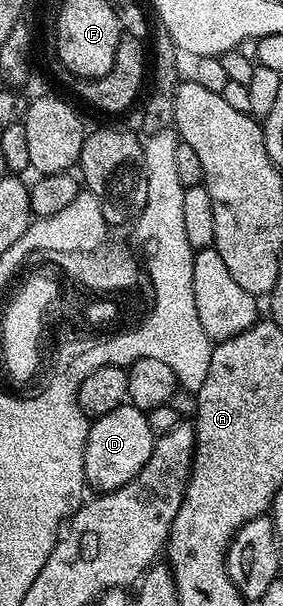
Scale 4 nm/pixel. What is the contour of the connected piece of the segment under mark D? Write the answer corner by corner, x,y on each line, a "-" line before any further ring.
121,403
112,413
93,420
84,449
84,473
86,482
95,492
115,491
128,485
144,469
148,457
152,457
154,430
148,425
148,414
133,403

